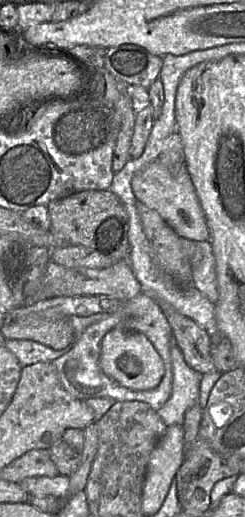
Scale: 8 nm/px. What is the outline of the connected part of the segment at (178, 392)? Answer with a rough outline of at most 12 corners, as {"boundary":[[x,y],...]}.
{"boundary":[[173,341],[171,395],[157,411],[167,426],[182,425],[199,398],[201,374]]}

